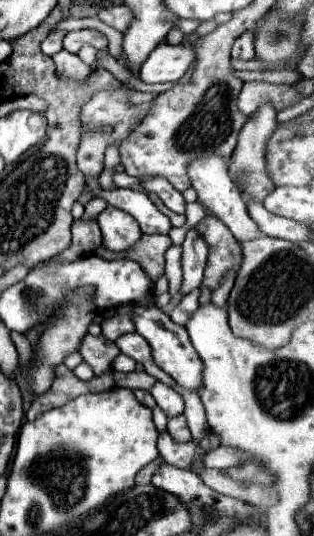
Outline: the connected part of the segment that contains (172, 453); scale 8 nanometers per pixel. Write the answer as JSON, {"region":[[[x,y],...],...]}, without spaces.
{"region":[[[163,430],[159,434],[159,454],[163,456],[165,462],[169,462],[171,466],[177,466],[177,468],[191,468],[193,466],[193,458],[195,456],[205,456],[207,452],[193,440],[189,442],[175,442],[167,430]]]}

